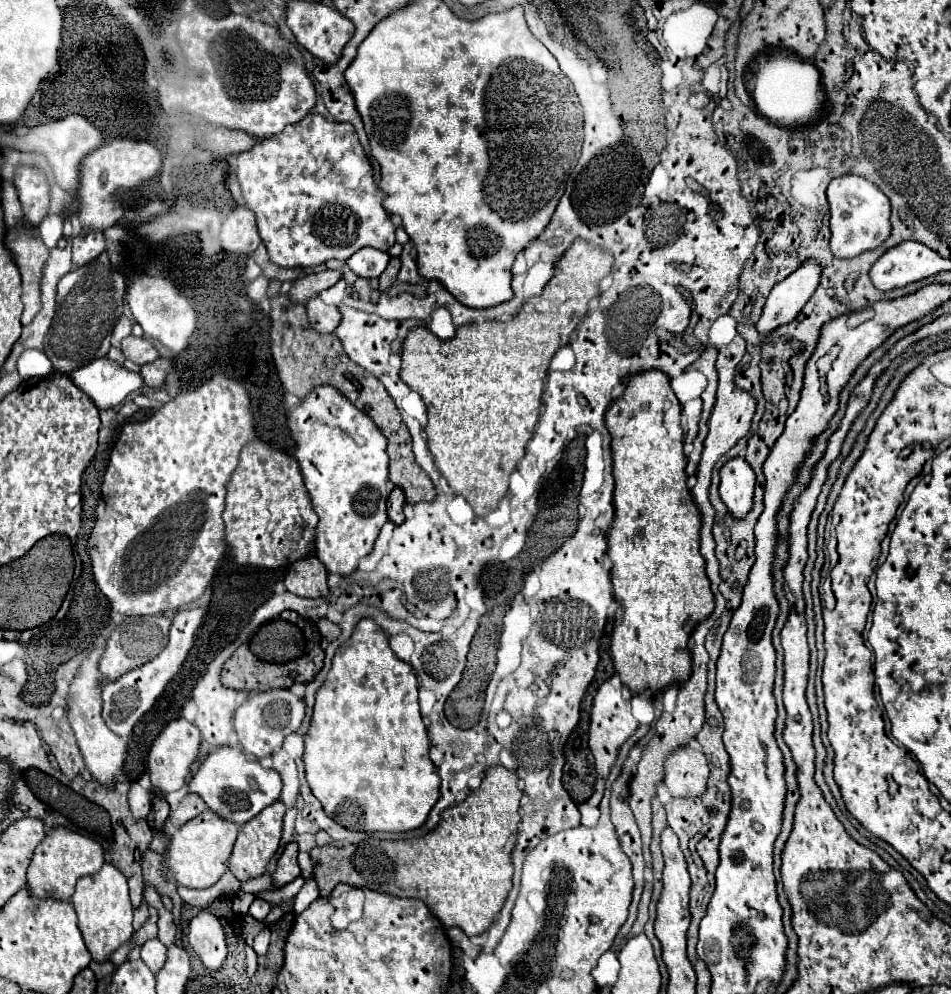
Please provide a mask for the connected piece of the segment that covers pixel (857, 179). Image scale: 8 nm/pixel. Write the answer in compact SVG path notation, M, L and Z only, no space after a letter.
M844 175L832 179L828 185L830 201L830 249L838 259L852 259L866 251L880 247L892 231L890 225L890 201L888 197L868 179L860 175Z

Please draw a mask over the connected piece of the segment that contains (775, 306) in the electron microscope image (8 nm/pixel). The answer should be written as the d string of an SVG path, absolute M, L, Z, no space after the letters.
M806 261L806 265L802 265L784 281L774 285L774 289L766 299L762 317L756 323L762 341L778 327L794 321L794 317L802 311L802 307L812 297L814 287L818 287L820 273L822 267L818 267L816 261Z

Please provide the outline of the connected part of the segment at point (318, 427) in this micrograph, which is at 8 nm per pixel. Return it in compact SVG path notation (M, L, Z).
M318 387L314 389L302 403L288 413L288 429L292 439L296 441L294 457L300 463L304 483L312 495L314 509L320 517L316 527L316 547L318 559L326 565L330 573L350 575L356 571L358 561L372 553L374 541L380 533L380 527L388 521L386 503L388 503L388 455L386 455L386 437L374 425L366 413L350 405L342 393L334 387Z

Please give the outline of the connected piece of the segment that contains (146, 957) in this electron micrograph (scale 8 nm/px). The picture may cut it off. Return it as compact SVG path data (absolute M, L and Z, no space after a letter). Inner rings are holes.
M150 939L142 945L142 961L152 969L152 973L158 973L166 963L166 947L158 939Z

